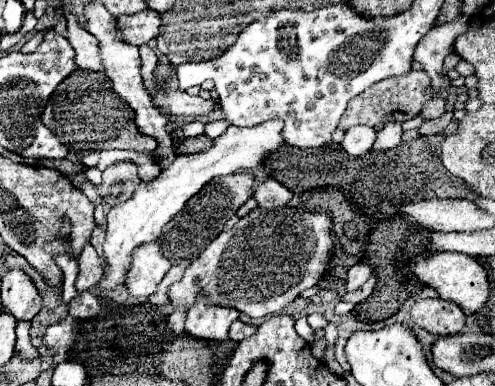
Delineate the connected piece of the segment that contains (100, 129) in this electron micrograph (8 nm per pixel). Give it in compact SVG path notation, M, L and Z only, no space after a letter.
M78 70L66 76L52 92L52 98L46 102L42 112L42 124L50 132L54 132L72 152L110 148L120 150L156 148L156 140L152 136L140 134L134 112L132 108L128 108L128 102L120 100L120 96L112 92L112 80L108 80L108 76L100 72Z

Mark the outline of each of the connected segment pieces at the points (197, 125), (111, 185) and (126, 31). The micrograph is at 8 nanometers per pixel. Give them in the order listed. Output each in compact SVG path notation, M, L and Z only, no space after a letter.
M191 122L177 127L174 131L176 140L185 140L186 138L198 136L203 133L204 124L201 122Z
M118 162L102 172L102 184L98 186L98 192L104 204L116 206L132 196L138 182L140 178L136 166L130 162Z
M144 10L134 16L120 16L118 18L118 30L122 32L122 38L134 46L146 44L152 38L158 36L162 26L162 18L154 10Z

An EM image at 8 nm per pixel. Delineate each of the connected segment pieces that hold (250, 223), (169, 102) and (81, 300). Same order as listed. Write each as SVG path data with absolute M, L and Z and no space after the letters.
M290 206L274 208L274 210L254 208L250 214L240 218L234 228L220 232L208 244L208 248L186 268L182 280L168 290L170 302L186 310L188 304L192 304L198 290L202 290L208 294L212 304L224 304L236 308L252 318L264 318L276 314L286 304L290 304L296 296L300 296L302 290L316 286L322 274L326 272L333 247L330 226L332 226L332 218L322 212L306 212L302 208L290 208Z
M156 64L154 70L156 76L156 92L150 94L154 106L172 116L202 116L210 114L216 104L212 100L204 100L200 96L190 96L182 90L178 90L176 80L176 66L174 64Z
M82 292L80 296L72 298L72 302L68 304L70 306L70 314L78 320L94 320L100 312L100 298L96 298L94 294L90 292Z

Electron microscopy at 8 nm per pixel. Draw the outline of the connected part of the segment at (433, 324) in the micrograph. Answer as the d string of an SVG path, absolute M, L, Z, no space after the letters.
M426 298L412 306L412 320L434 336L450 336L462 330L466 316L454 302L442 298Z

